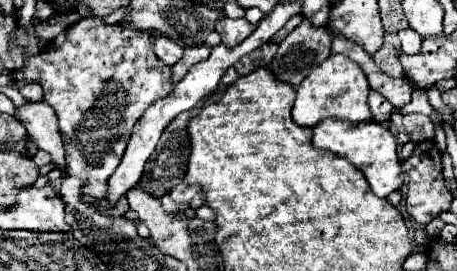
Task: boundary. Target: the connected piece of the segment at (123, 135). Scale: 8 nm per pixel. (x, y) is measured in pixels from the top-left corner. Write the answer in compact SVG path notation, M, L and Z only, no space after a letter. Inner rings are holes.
M81 18L77 24L65 28L53 42L47 44L47 48L37 54L37 56L29 56L27 58L27 66L23 68L23 76L27 80L35 80L43 86L43 100L47 104L53 106L53 110L57 112L59 116L59 130L63 134L63 142L65 142L65 158L67 158L67 166L65 166L65 174L67 176L75 176L75 178L83 178L87 180L89 184L83 188L83 194L91 196L91 198L97 198L97 200L103 200L107 196L107 182L109 182L109 176L117 170L123 154L125 154L125 146L131 138L131 126L135 126L135 122L139 120L139 114L143 114L143 110L147 110L147 106L151 106L151 102L155 102L155 98L161 98L163 94L169 94L173 90L173 82L171 82L171 68L169 66L163 66L163 62L159 62L157 54L153 52L153 38L149 32L141 32L141 30L135 30L135 28L129 28L129 26L123 26L123 24L105 24L101 18Z

